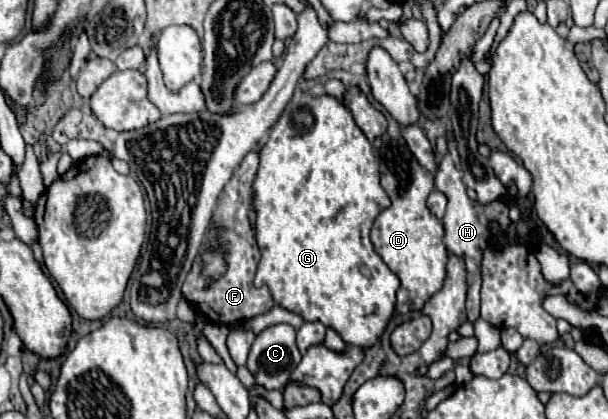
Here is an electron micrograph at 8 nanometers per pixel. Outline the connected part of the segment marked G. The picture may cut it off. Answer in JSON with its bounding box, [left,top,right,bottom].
[252,92,400,348]

